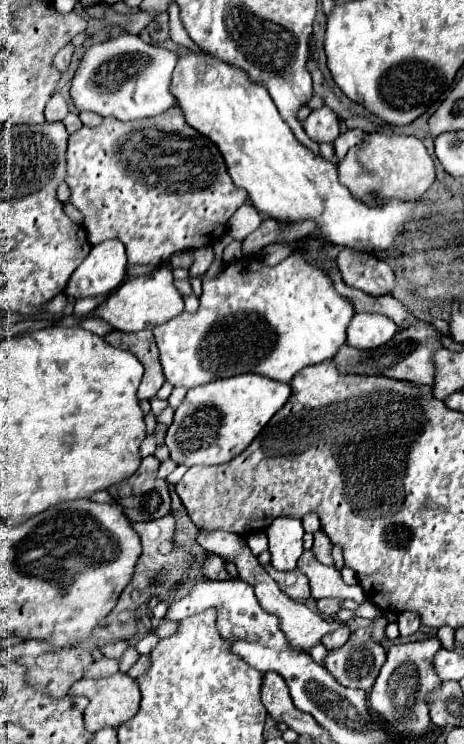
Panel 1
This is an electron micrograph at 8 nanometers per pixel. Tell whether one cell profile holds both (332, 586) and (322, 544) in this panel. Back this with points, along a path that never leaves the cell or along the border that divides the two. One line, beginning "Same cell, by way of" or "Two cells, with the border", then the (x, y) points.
Two cells, with the border (311, 550), (315, 554), (315, 557), (322, 564), (334, 566)

